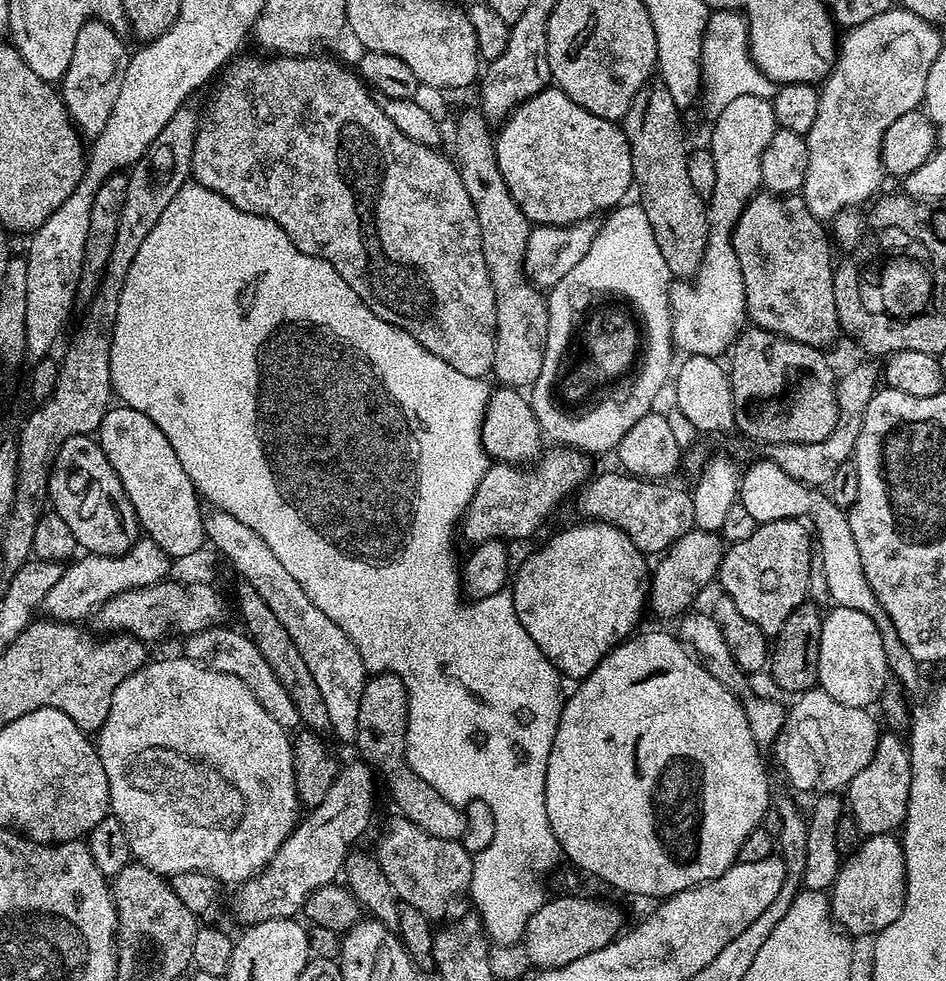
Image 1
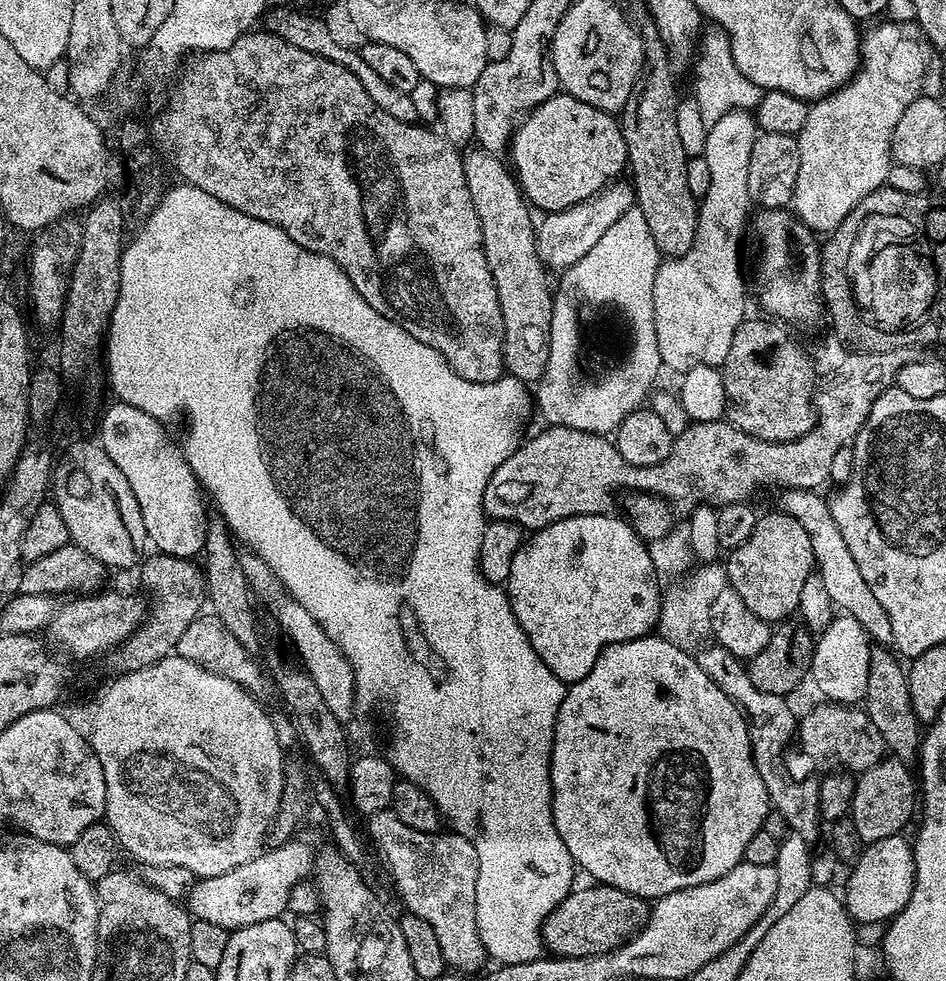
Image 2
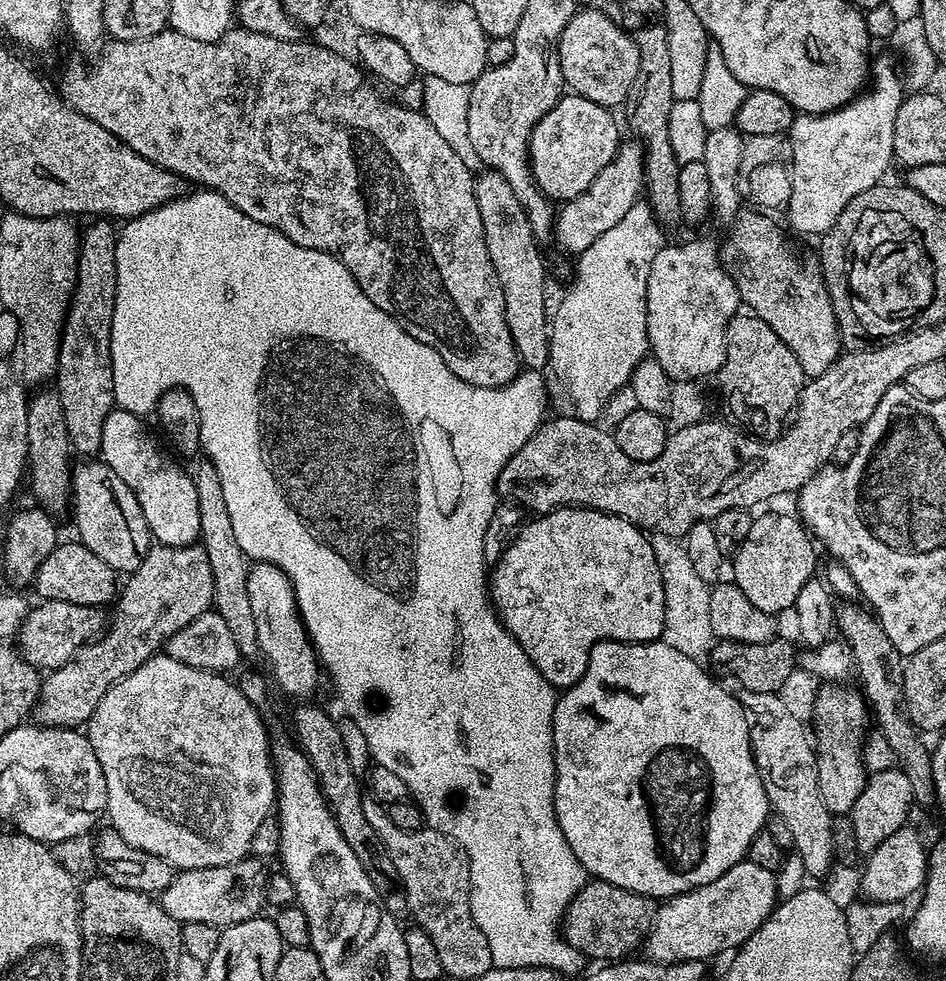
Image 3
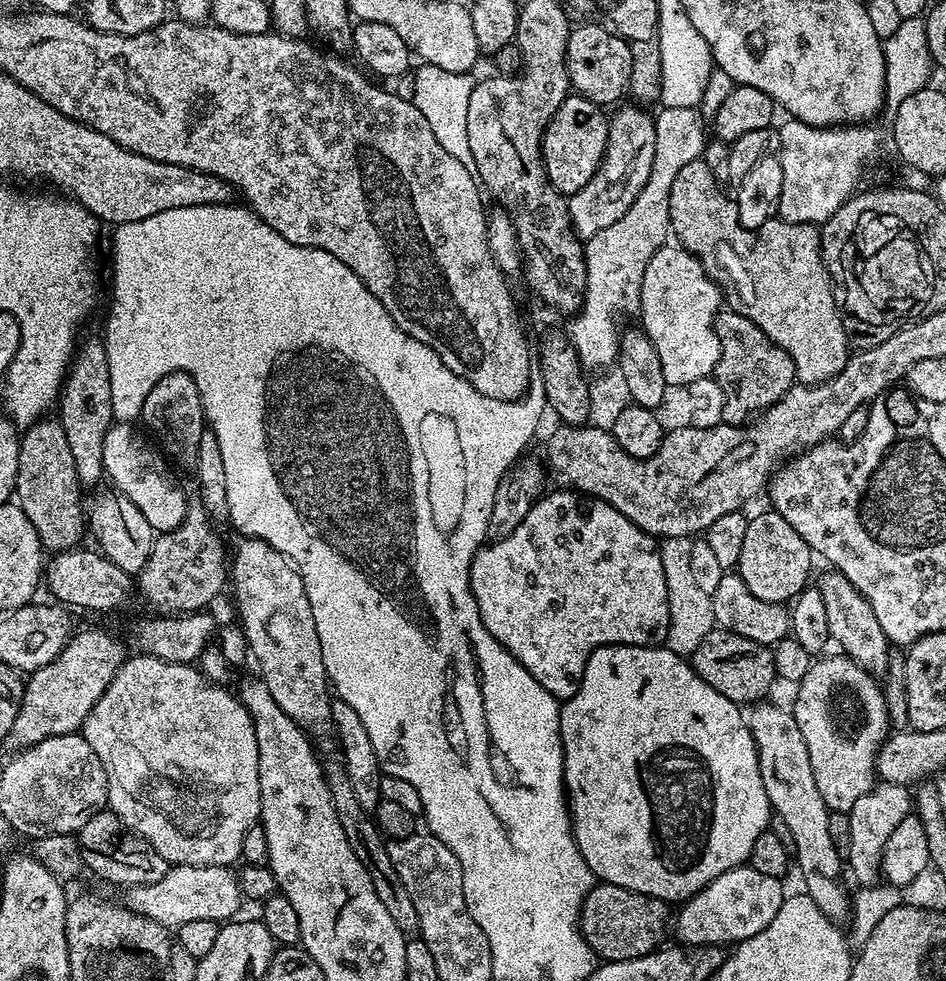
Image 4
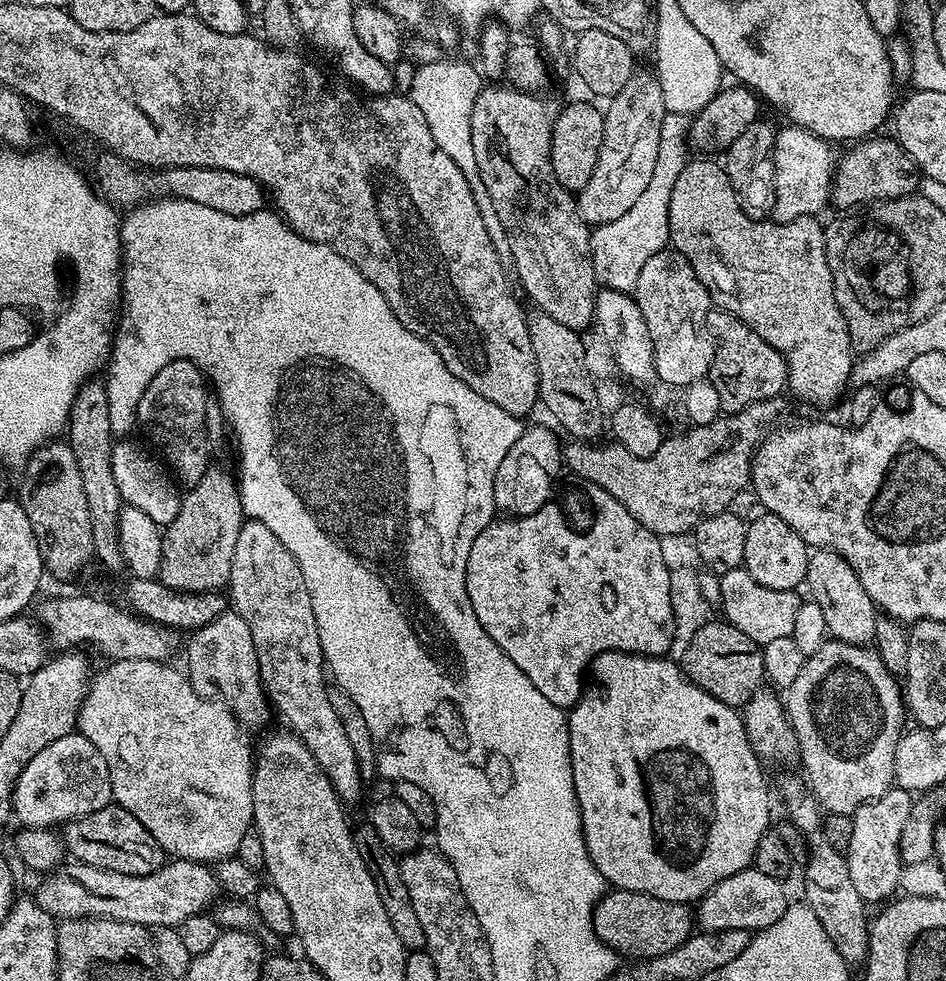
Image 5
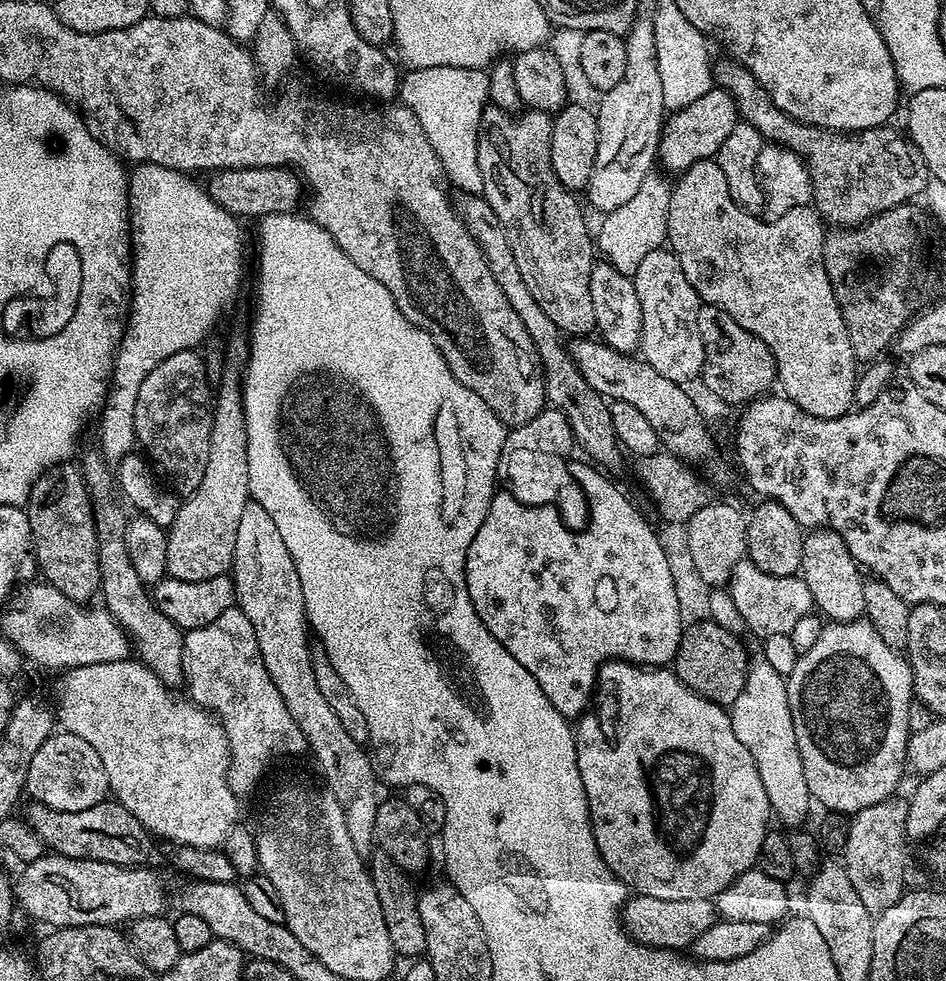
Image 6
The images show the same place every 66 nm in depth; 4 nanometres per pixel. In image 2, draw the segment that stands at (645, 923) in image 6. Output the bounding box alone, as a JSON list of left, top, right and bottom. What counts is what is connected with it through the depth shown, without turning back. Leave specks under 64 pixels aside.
[540,882,650,956]

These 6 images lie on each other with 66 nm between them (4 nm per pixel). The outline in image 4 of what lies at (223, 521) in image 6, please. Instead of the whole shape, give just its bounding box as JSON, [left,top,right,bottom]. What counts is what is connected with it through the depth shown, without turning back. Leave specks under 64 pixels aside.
[138,502,230,614]

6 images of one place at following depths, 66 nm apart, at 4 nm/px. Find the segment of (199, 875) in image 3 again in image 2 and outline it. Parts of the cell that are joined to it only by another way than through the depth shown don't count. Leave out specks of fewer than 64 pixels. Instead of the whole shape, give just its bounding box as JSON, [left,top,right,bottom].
[186,838,317,930]

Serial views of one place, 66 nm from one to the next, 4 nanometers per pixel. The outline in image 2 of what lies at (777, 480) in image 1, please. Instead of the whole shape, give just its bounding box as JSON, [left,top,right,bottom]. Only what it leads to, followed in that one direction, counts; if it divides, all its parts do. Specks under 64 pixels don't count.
[783,488,892,645]

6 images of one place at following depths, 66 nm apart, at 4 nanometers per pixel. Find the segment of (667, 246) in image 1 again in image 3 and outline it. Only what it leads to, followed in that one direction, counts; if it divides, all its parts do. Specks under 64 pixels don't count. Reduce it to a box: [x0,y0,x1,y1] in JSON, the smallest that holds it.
[624,17,682,225]

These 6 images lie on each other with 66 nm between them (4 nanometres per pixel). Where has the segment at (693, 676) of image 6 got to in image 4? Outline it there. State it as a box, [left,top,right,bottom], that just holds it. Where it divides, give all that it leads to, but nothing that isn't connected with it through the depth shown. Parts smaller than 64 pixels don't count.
[690,626,778,706]

